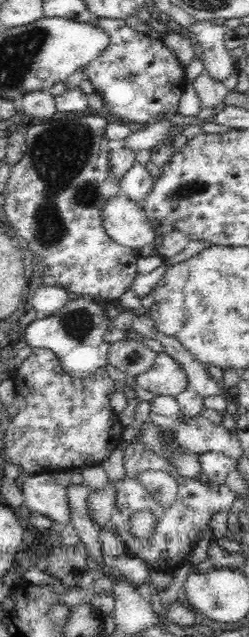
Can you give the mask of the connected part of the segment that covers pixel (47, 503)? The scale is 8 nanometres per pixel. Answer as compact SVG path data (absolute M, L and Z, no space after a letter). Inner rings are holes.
M53 473L29 475L21 486L25 513L37 512L53 522L67 525L71 521L70 504L65 486L58 484Z

